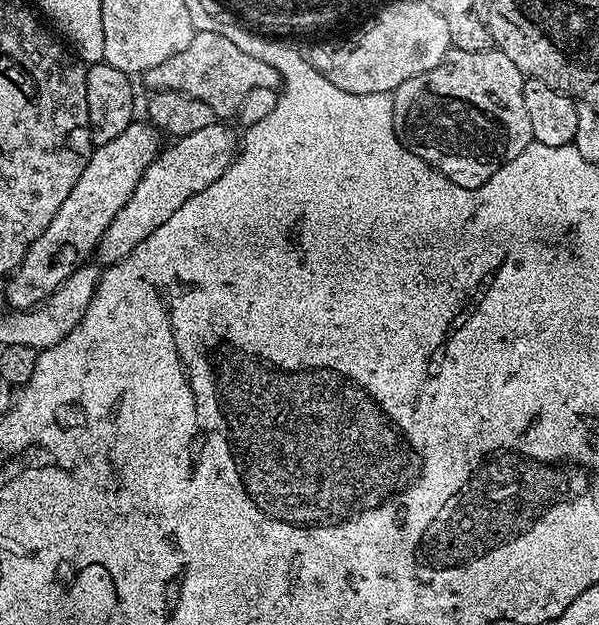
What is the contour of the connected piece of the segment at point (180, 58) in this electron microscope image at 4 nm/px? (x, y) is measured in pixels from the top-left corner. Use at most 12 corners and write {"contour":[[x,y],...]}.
{"contour":[[198,30],[143,72],[150,92],[178,91],[236,116],[281,74],[235,41]]}

